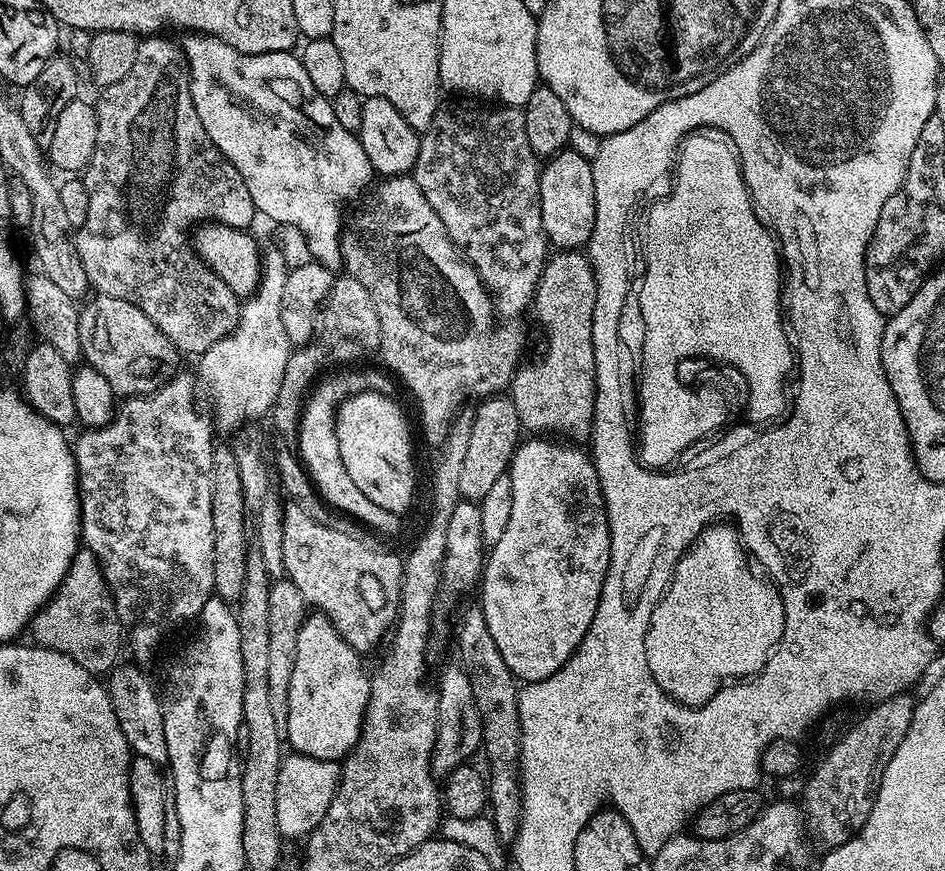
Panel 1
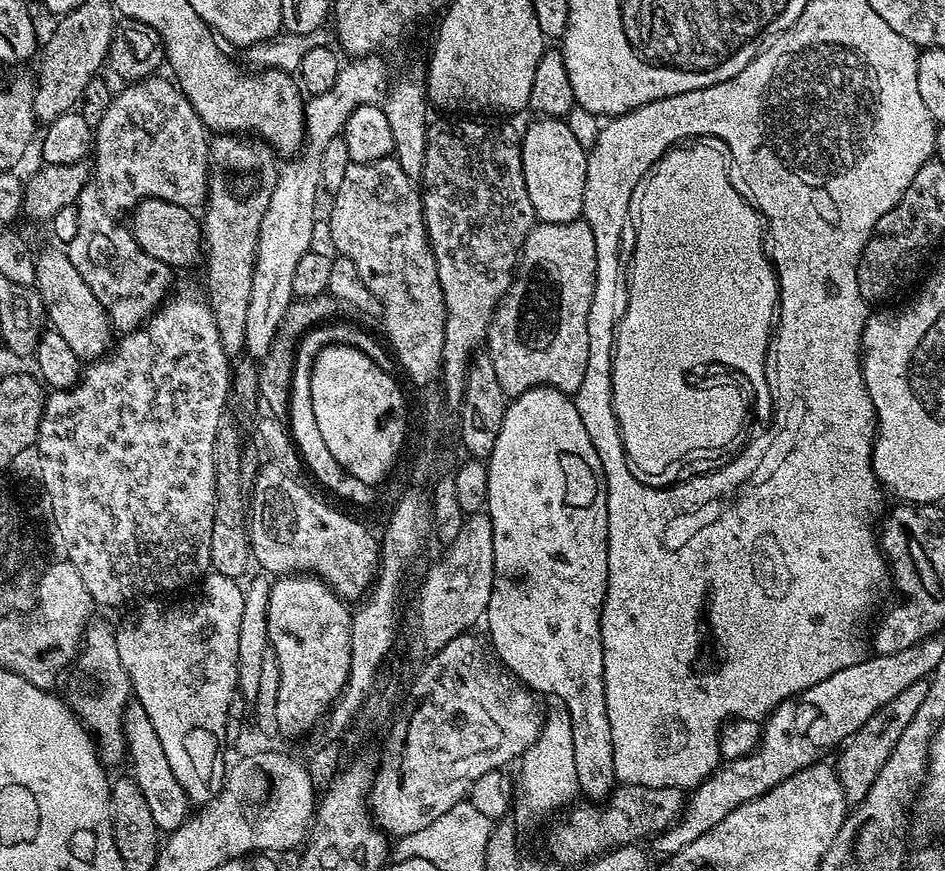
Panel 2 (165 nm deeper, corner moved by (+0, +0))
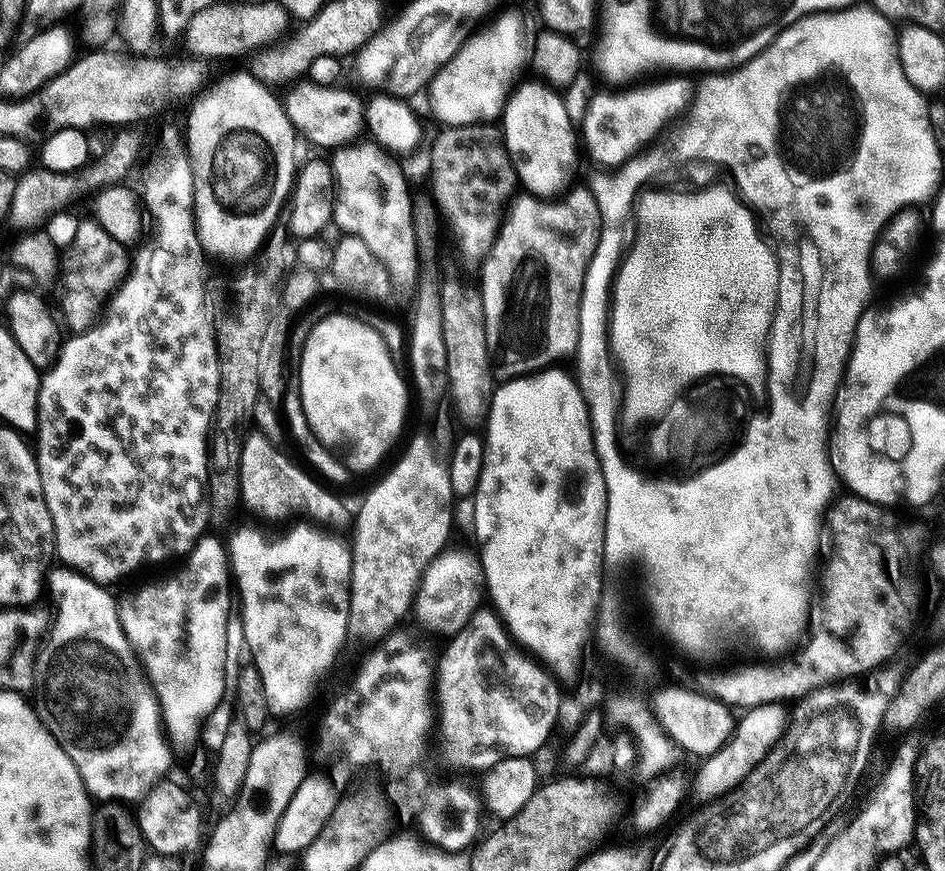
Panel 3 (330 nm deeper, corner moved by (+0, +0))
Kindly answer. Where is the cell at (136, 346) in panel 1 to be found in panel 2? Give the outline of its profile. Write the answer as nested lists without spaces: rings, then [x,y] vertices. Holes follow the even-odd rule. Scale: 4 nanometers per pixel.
[[[56,248],[39,251],[35,257],[36,290],[42,298],[47,319],[82,362],[103,359],[113,347],[114,329],[111,321],[105,309],[94,298],[93,291],[87,286],[85,279],[70,262],[67,251]]]

